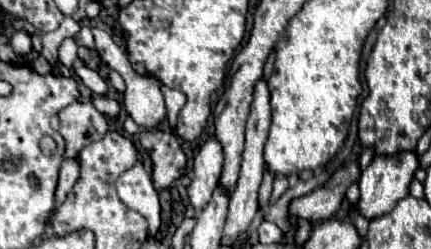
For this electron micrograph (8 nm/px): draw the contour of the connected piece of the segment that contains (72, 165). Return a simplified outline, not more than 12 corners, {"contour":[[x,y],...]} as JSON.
{"contour":[[64,159],[56,189],[56,207],[80,177],[78,159]]}

